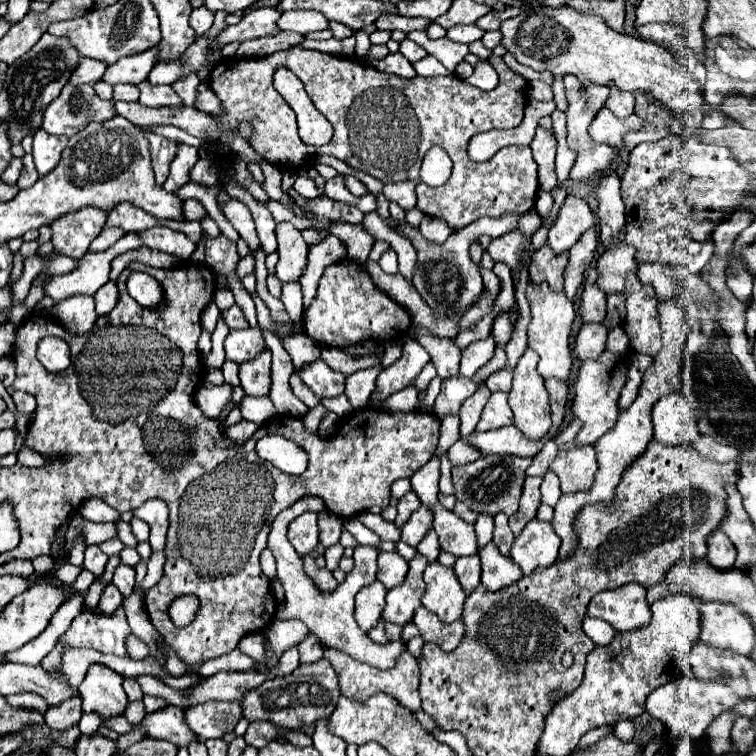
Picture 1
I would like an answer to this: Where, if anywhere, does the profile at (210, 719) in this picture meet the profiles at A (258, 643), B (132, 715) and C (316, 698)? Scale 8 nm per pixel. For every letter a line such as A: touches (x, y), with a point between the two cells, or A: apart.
A: apart
B: apart
C: touches (241, 709)

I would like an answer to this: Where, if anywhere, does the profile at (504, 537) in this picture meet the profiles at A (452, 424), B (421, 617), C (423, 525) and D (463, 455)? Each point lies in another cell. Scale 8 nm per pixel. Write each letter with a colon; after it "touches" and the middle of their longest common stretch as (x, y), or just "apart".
A: apart
B: apart
C: apart
D: apart

